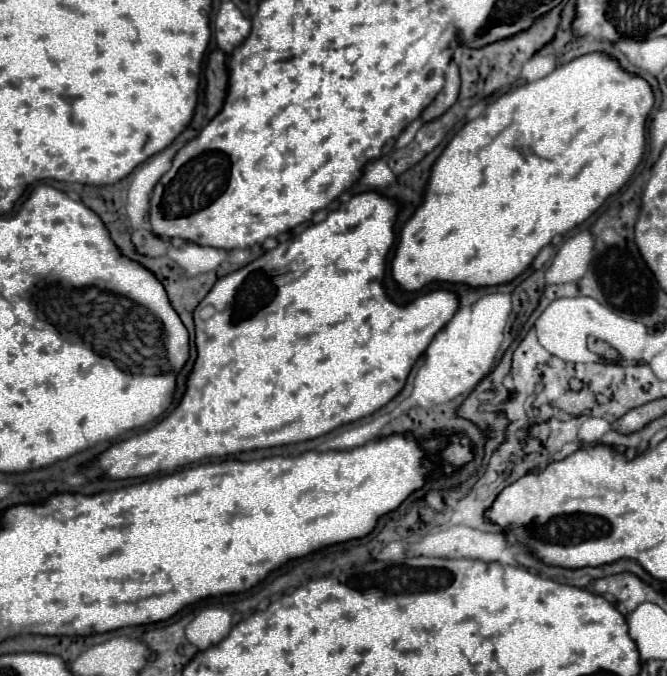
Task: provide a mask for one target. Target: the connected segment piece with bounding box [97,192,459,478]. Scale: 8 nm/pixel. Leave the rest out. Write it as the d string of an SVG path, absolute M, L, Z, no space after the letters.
M377 192L355 194L349 202L343 202L337 210L329 212L329 216L323 222L305 228L301 234L291 236L289 240L281 242L277 248L253 260L251 264L217 280L217 284L203 298L203 302L195 308L195 314L193 314L195 342L197 342L199 356L193 366L193 372L189 374L187 392L181 404L165 420L155 424L151 430L137 434L125 442L119 442L111 446L107 452L103 452L97 458L97 464L105 470L105 474L111 478L139 478L139 476L149 476L153 472L169 472L169 470L187 466L191 462L199 462L209 456L227 456L227 454L237 454L237 452L247 452L247 450L257 450L257 448L273 448L273 446L311 440L343 424L365 418L377 412L379 408L383 408L391 398L395 398L405 386L405 380L413 364L417 362L417 358L427 350L435 334L453 318L455 310L459 310L459 298L451 290L431 290L427 294L417 296L409 304L395 304L393 300L389 300L387 290L383 286L383 278L385 278L385 260L387 260L389 248L395 242L393 224L397 220L397 214L399 214L399 204L393 198L381 196Z

